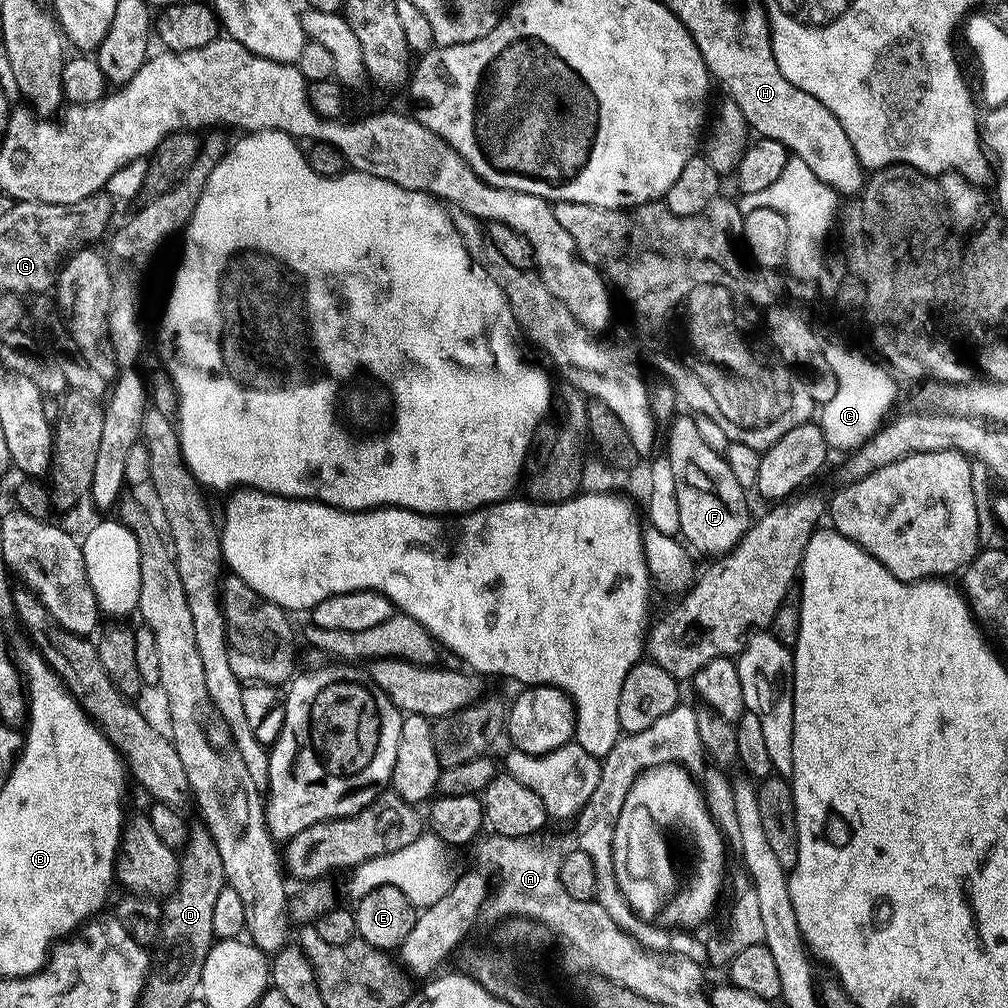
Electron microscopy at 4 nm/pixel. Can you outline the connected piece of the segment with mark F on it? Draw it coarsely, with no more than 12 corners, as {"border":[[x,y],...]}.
{"border":[[691,415],[668,429],[679,535],[723,557],[748,530],[746,489]]}

